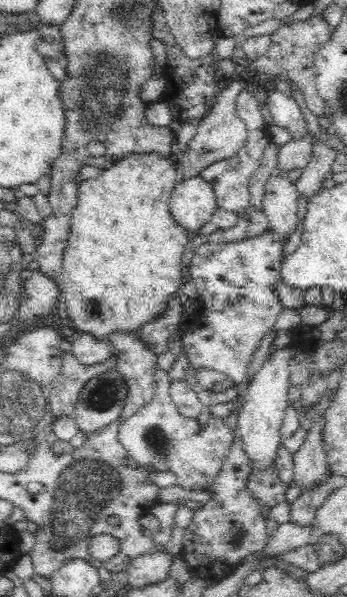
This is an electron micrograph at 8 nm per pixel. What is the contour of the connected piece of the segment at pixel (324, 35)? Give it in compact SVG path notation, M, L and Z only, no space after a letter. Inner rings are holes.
M310 16L306 19L288 22L280 26L269 35L270 45L264 54L254 62L259 73L279 77L286 81L298 85L299 91L304 95L308 108L317 117L326 111L326 105L318 96L316 82L316 68L314 68L314 57L316 51L320 49L330 39L329 27L322 16Z

